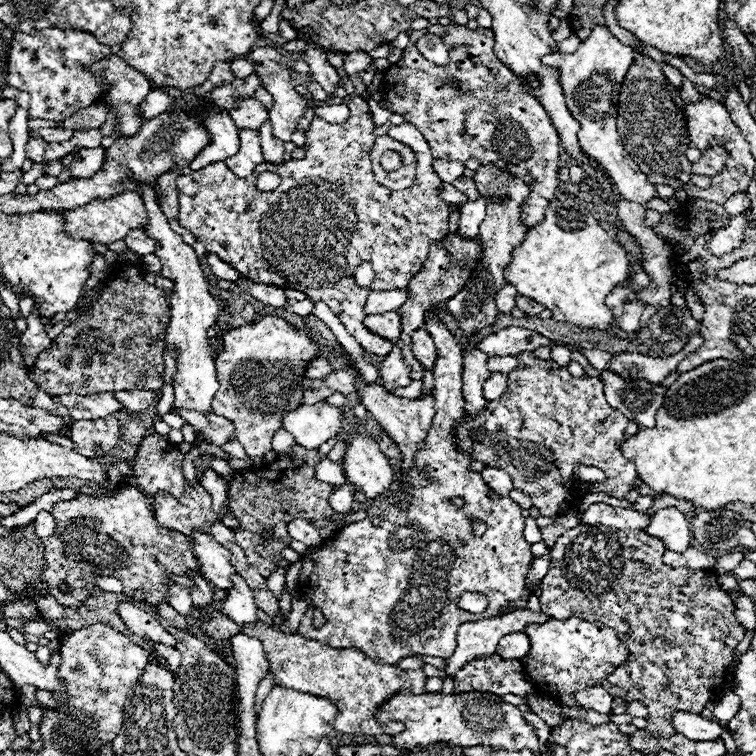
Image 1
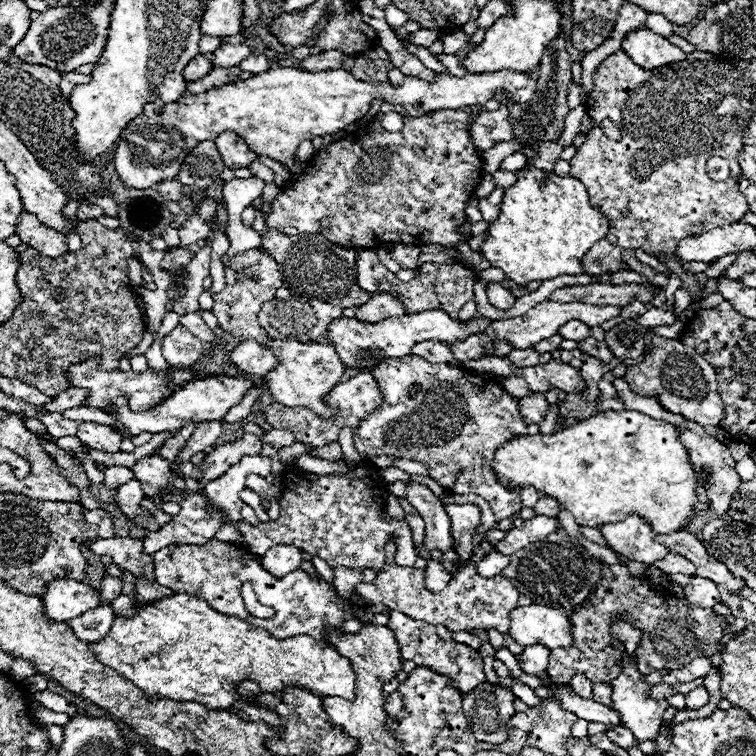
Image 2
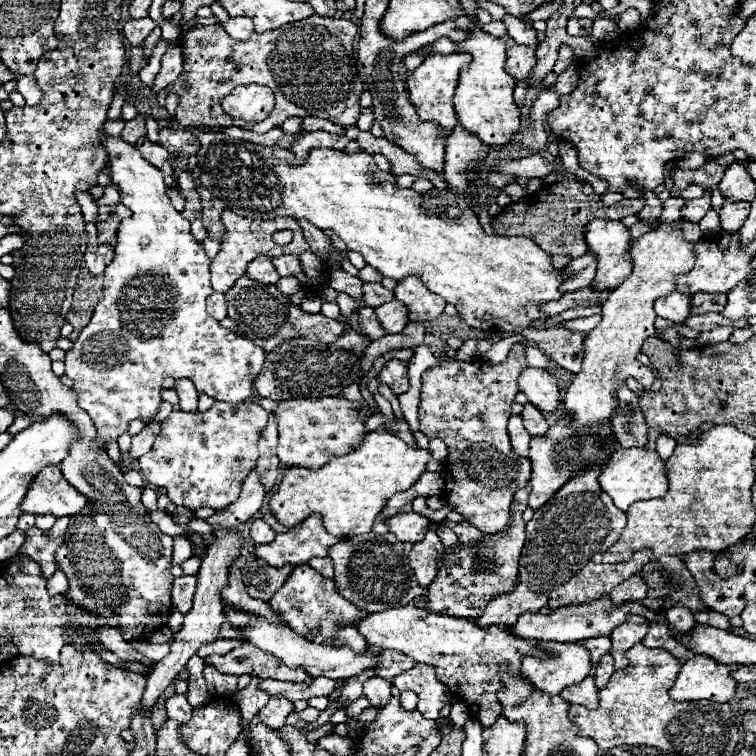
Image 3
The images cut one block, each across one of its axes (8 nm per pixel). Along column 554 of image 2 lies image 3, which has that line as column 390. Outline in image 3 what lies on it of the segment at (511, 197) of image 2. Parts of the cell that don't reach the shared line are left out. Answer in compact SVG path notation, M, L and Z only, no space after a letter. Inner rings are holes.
M222 132L218 134L200 134L200 144L202 148L198 150L198 166L202 170L200 174L200 182L202 186L206 186L210 192L216 194L216 198L220 198L226 206L230 206L236 214L240 216L290 216L290 218L306 218L308 222L312 222L314 226L318 228L330 228L334 234L338 234L344 242L346 242L346 248L350 252L360 252L366 260L368 266L376 268L378 272L382 272L382 276L388 276L388 278L394 278L394 280L402 280L404 276L410 276L410 274L416 274L416 276L422 276L426 288L438 296L442 296L448 304L454 304L460 318L472 326L472 328L478 328L478 330L486 330L486 332L516 332L520 336L524 336L528 342L536 342L538 348L548 356L552 358L560 368L568 370L568 372L580 372L580 366L582 366L582 360L584 360L584 338L586 334L584 332L572 332L568 328L564 328L562 324L554 324L550 328L534 328L532 322L536 320L548 320L548 314L540 312L540 306L546 304L546 302L554 302L554 300L560 300L562 292L560 292L560 284L564 282L564 272L562 268L554 268L552 266L552 256L546 254L538 244L534 244L530 238L526 236L492 236L492 234L486 234L478 222L478 214L470 208L468 202L464 202L464 198L460 198L454 190L446 188L446 190L438 190L438 188L432 188L424 194L416 192L416 190L402 190L398 188L396 184L396 178L388 172L382 172L376 162L372 160L370 154L366 152L358 152L358 154L344 154L340 150L328 150L328 148L314 148L306 160L306 164L302 166L290 166L288 160L292 158L292 154L286 150L286 148L278 148L274 150L272 146L258 146L258 144L250 144L250 142L234 142L230 136L224 136Z

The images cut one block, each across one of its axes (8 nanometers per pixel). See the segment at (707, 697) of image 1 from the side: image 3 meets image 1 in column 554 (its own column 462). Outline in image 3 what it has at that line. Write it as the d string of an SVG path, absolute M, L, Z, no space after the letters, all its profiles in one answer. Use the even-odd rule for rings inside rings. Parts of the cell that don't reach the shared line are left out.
M528 486L520 488L514 494L512 510L510 510L510 524L500 530L500 534L486 536L482 542L464 546L458 544L458 548L450 554L444 550L444 558L438 564L436 580L426 590L426 610L428 612L440 612L442 616L464 616L464 618L476 618L484 608L488 606L488 600L494 600L500 594L512 592L518 584L518 558L524 546L524 520L522 512L528 508Z

